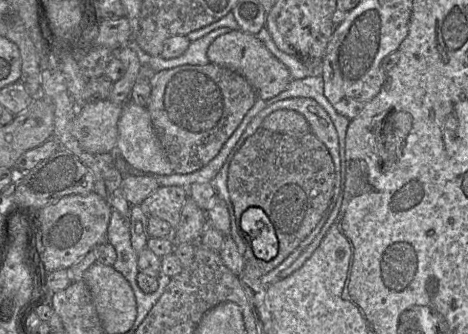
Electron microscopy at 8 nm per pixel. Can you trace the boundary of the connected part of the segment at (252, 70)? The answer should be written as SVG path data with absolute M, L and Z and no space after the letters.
M231 30L217 37L207 50L211 64L222 66L240 73L250 83L257 98L269 100L284 91L292 78L288 68L273 56L256 37L241 30Z

